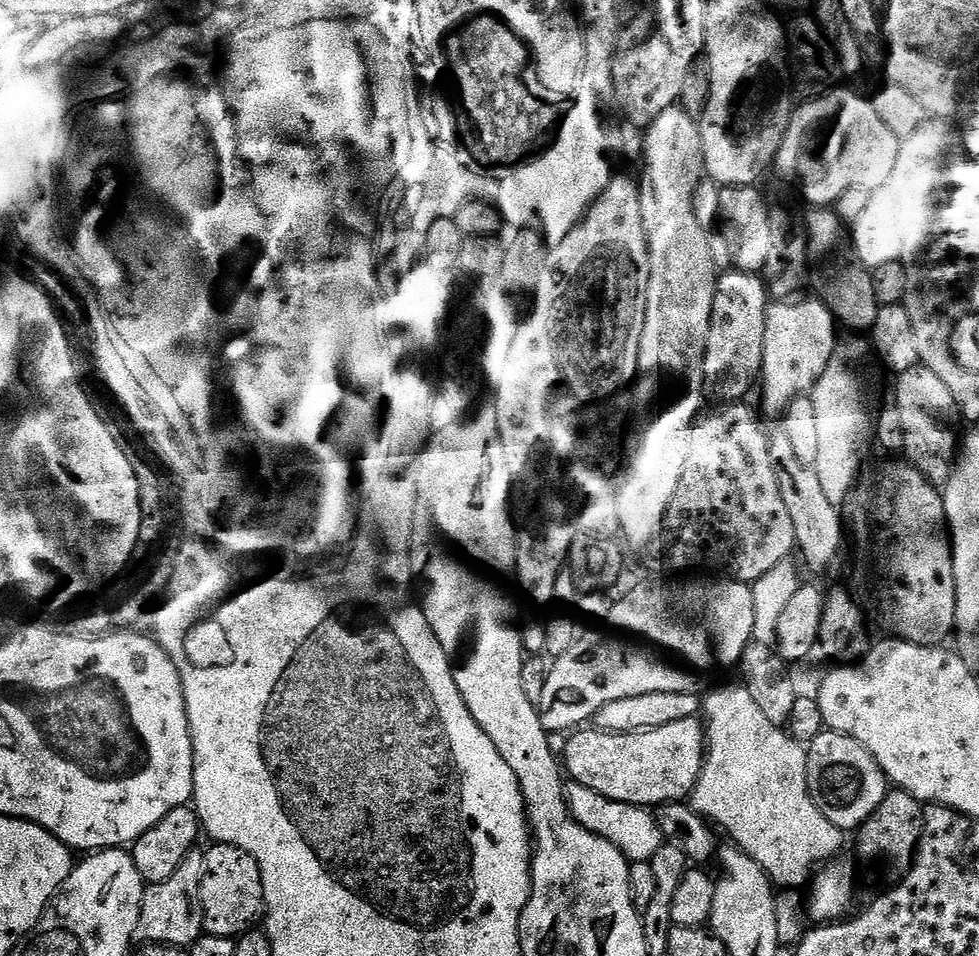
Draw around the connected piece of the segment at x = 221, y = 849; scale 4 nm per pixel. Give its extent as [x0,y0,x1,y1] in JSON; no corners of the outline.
[200,844,264,938]

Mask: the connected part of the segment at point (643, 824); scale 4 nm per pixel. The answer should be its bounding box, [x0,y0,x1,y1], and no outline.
[566,782,666,862]

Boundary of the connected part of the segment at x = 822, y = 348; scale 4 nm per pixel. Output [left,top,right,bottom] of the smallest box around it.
[758,298,838,417]

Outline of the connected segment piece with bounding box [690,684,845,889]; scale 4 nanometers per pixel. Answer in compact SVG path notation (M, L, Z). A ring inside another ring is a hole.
M742 684L724 686L703 699L705 753L696 789L690 803L694 811L729 836L768 875L777 889L800 888L813 879L814 873L841 855L845 833L824 817L808 789L807 747L793 739L785 729L774 726L762 715L750 692Z

